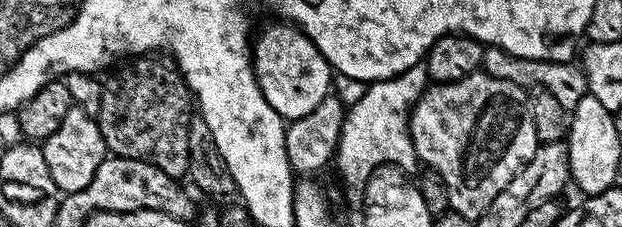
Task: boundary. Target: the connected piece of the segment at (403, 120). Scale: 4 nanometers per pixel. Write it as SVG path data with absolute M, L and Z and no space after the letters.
M426 62L418 63L401 75L368 84L364 88L365 93L344 112L342 135L333 163L337 165L345 199L356 211L362 208L372 173L383 164L394 164L406 173L413 173L416 168L418 170L419 162L410 135L409 114L429 82Z

